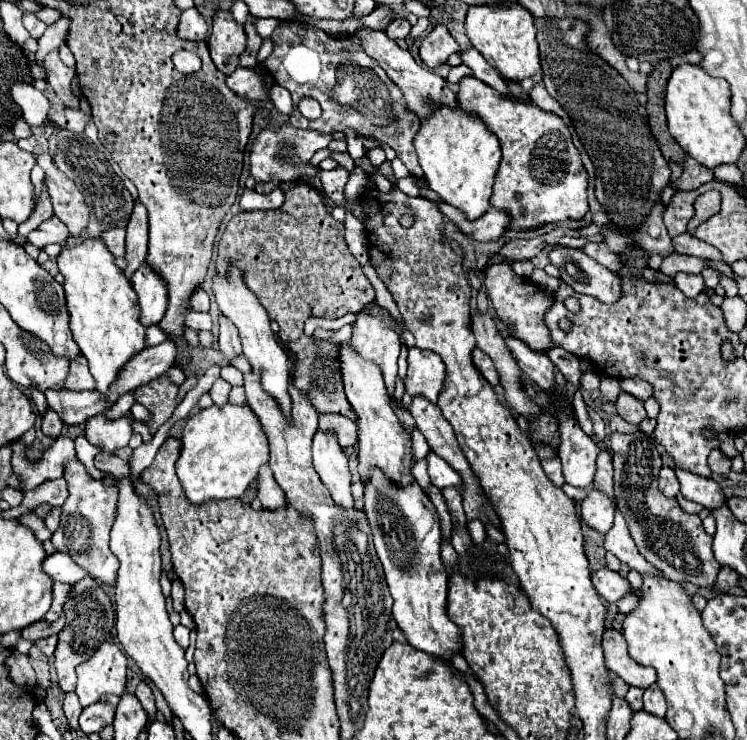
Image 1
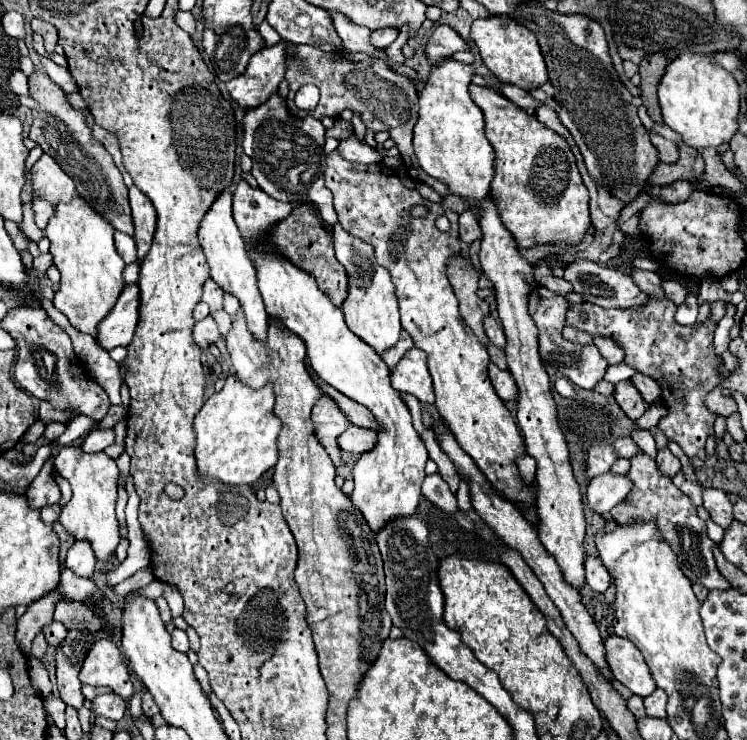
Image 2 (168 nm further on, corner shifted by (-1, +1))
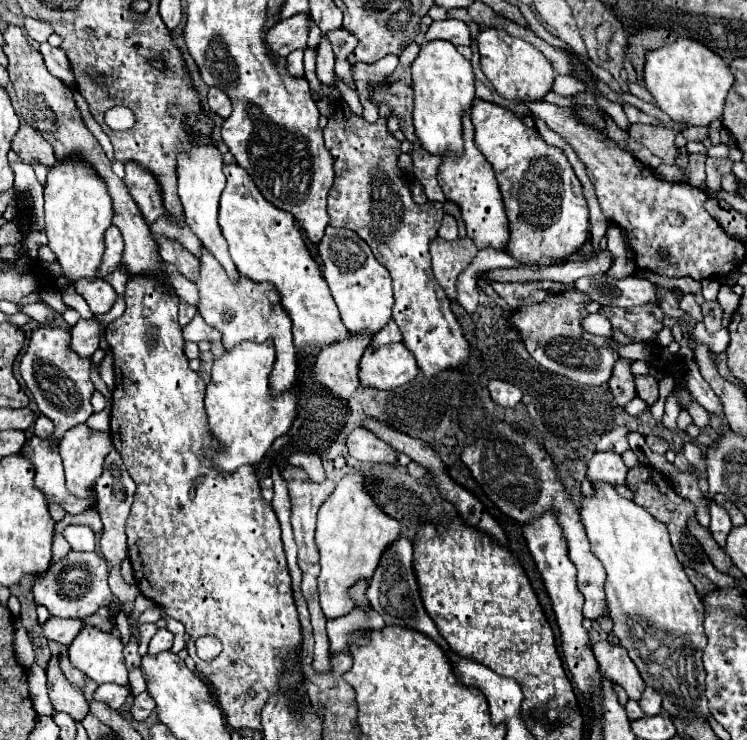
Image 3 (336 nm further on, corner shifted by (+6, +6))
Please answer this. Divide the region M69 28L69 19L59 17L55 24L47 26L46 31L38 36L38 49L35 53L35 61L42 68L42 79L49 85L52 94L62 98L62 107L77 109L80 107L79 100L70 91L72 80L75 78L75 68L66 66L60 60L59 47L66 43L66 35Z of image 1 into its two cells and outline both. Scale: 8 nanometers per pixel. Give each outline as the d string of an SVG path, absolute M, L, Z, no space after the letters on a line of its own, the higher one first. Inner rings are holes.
M59 17L55 24L47 26L46 31L41 36L38 36L38 49L35 53L35 61L42 68L44 74L42 79L47 80L47 68L45 68L44 59L51 50L59 49L66 43L66 35L69 28L69 19Z
M59 49L48 52L44 59L45 68L47 68L47 83L52 94L62 98L62 107L77 109L80 107L79 100L70 91L72 80L75 78L75 68L66 66L60 60Z

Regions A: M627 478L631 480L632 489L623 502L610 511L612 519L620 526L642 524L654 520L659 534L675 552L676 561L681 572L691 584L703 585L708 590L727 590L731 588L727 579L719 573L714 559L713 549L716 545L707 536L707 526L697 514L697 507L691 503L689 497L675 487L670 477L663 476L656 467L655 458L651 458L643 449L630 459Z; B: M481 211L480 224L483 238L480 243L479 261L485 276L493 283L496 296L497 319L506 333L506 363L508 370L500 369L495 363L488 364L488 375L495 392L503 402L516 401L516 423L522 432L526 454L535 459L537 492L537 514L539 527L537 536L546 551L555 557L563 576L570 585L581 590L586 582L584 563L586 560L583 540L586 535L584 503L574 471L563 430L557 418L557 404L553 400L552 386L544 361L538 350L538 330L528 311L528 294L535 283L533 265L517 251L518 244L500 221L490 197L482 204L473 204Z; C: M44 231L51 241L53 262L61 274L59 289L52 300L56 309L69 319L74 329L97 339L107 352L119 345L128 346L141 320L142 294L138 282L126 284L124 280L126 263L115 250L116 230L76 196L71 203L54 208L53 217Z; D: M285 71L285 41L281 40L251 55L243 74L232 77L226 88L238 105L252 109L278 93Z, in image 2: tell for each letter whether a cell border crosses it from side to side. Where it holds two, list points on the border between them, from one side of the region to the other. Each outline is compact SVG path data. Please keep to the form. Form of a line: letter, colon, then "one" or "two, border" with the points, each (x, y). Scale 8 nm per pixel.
A: one
B: two, border (508, 369), (516, 384), (516, 400)
C: two, border (126, 284), (114, 306), (97, 326), (97, 338)
D: one

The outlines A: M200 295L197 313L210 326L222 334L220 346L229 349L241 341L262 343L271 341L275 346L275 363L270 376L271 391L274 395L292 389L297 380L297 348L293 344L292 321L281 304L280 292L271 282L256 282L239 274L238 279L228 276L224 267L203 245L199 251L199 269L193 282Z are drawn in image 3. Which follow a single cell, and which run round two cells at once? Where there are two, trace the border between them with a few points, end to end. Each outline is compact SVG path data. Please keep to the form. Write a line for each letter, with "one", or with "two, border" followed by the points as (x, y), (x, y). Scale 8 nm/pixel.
A: one

